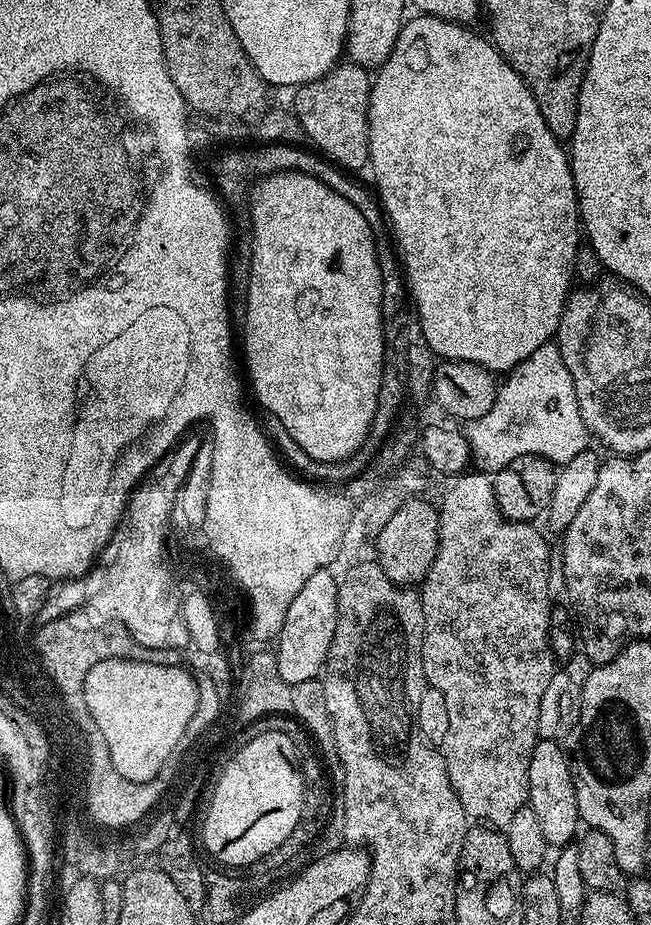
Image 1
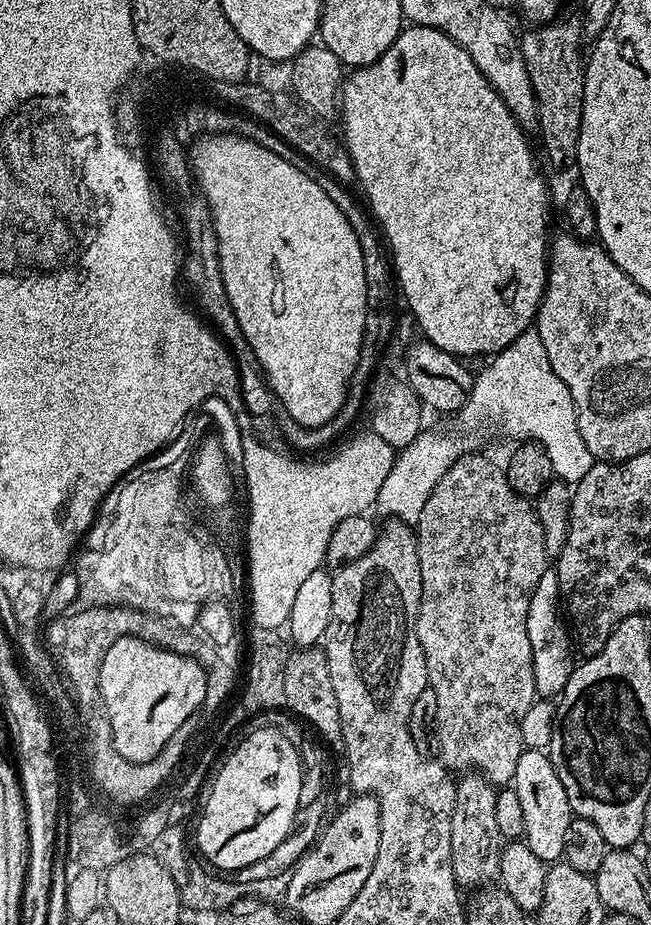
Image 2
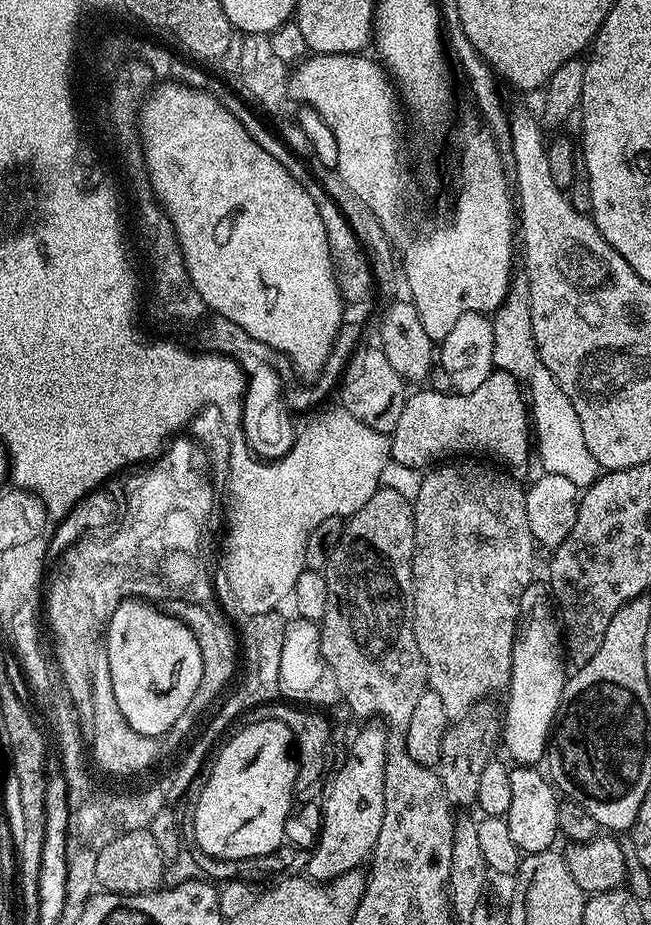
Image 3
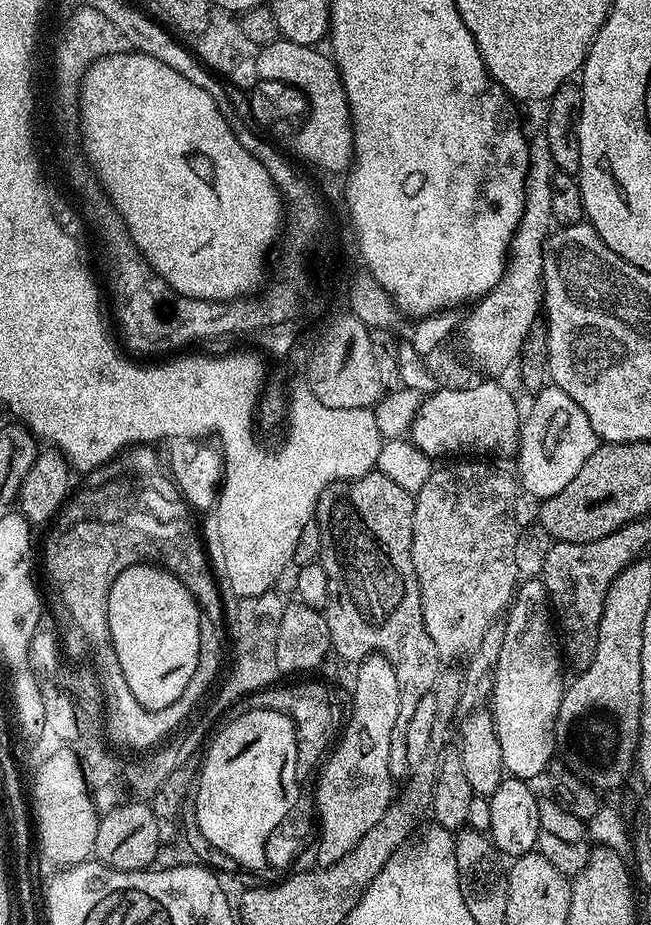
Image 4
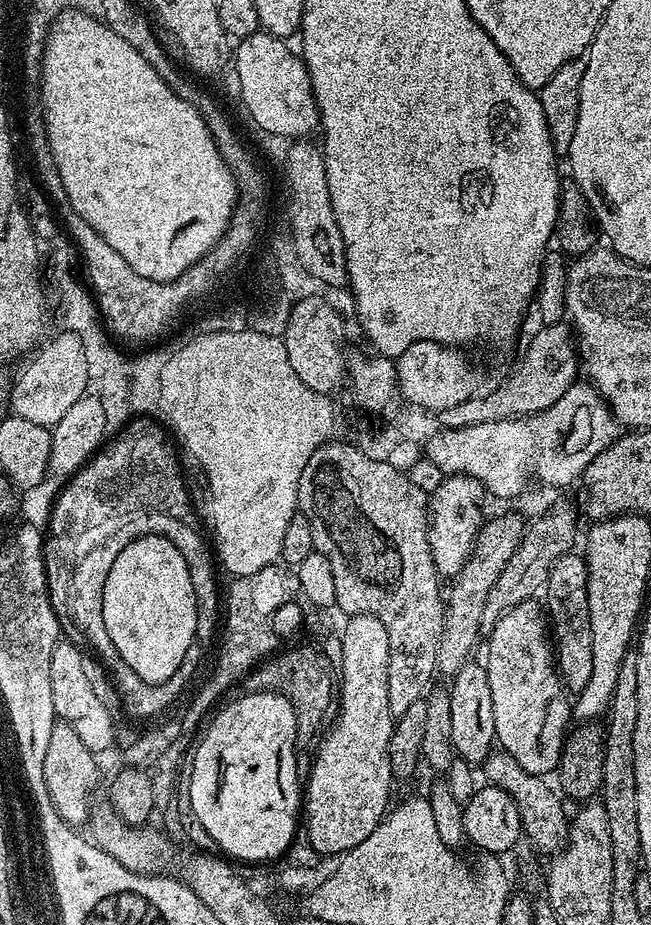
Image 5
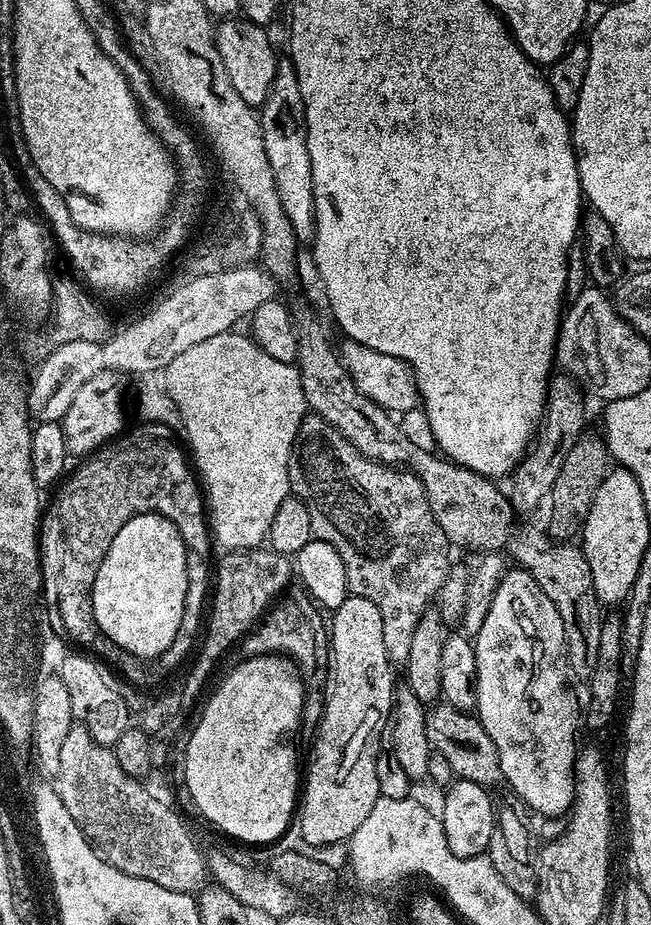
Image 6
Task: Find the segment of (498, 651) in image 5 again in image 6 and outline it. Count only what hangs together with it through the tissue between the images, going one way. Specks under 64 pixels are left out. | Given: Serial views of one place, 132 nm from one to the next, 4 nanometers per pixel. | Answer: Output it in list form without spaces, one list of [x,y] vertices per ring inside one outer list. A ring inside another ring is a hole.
[[[516,566],[508,570],[501,578],[500,585],[494,590],[493,600],[490,602],[486,618],[480,624],[480,629],[474,637],[476,645],[476,661],[478,662],[478,682],[476,683],[476,706],[475,715],[478,717],[480,725],[490,734],[490,742],[494,742],[494,750],[498,750],[498,762],[500,763],[500,773],[503,781],[509,784],[530,807],[536,812],[541,812],[544,816],[560,816],[571,809],[576,797],[576,775],[574,774],[574,762],[578,751],[576,744],[576,731],[582,728],[582,704],[576,701],[576,696],[572,693],[572,688],[568,685],[570,673],[568,671],[568,655],[564,649],[564,627],[562,618],[558,618],[558,610],[546,594],[542,594],[542,586],[534,582],[532,573],[524,571]]]

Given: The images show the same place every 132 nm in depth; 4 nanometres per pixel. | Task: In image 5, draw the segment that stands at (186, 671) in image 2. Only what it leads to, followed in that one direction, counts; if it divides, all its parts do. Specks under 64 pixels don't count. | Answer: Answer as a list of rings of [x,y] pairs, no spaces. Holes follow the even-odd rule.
[[[139,536],[117,551],[102,594],[102,618],[106,618],[110,642],[118,646],[118,654],[122,654],[126,666],[130,666],[144,684],[161,684],[171,679],[181,666],[182,658],[186,658],[186,650],[197,639],[195,590],[186,560],[173,542],[162,536]]]

